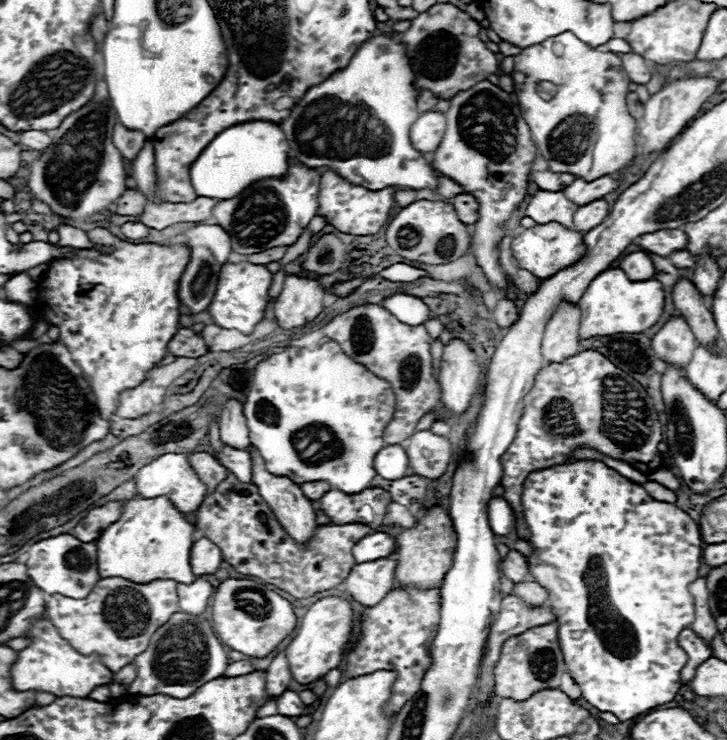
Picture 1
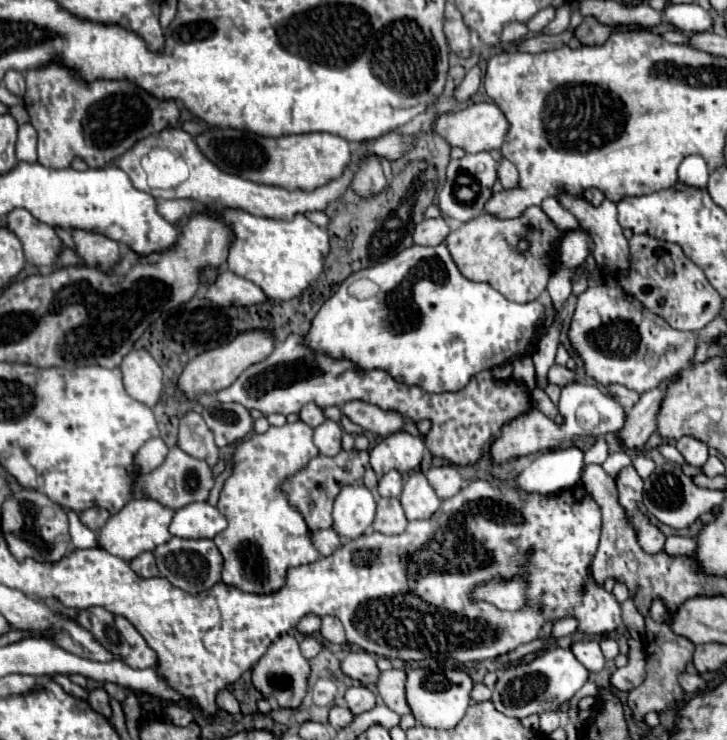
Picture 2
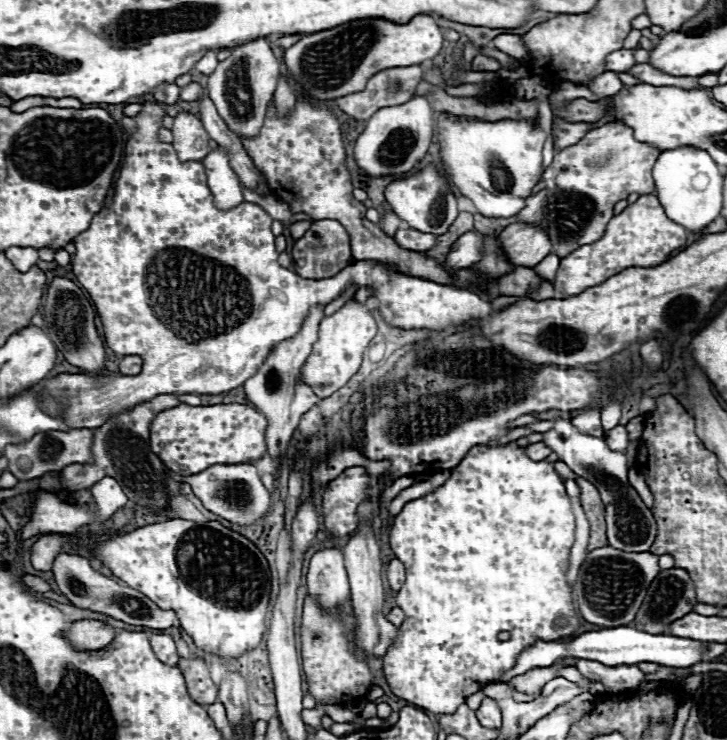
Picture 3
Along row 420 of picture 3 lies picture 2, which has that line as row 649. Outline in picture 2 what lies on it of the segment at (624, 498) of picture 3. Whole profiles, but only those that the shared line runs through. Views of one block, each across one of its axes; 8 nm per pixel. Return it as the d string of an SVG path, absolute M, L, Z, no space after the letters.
M558 646L530 664L502 672L494 686L492 702L506 716L526 718L530 714L542 714L544 710L560 708L584 686L588 678L590 678L590 672L586 670L584 664L578 662L572 650Z

